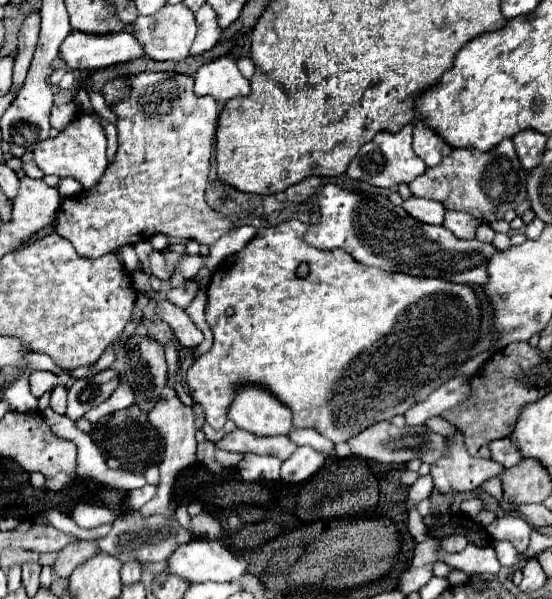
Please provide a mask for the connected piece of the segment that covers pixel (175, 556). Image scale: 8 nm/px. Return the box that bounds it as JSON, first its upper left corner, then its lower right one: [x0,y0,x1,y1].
[167,539,247,583]

